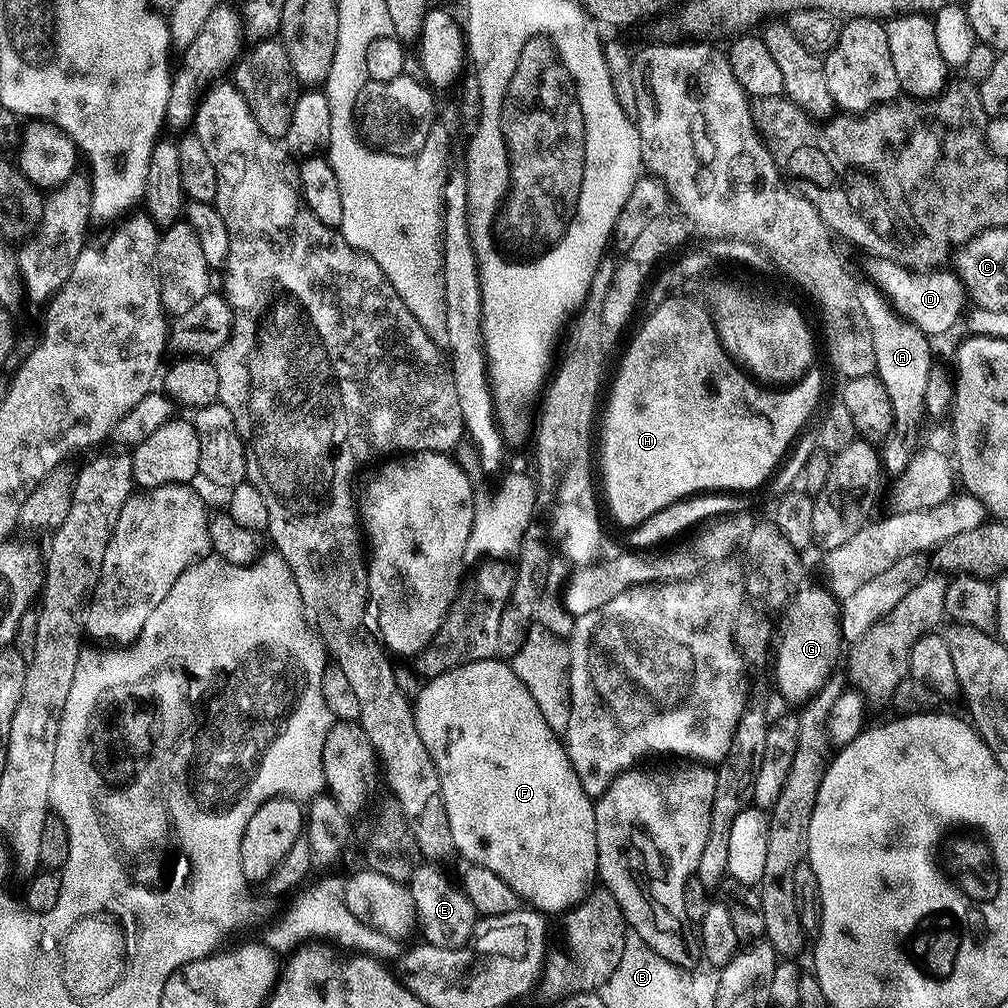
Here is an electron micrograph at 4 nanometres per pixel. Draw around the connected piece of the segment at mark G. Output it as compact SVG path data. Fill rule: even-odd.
M809 586L801 587L800 591L796 593L791 604L786 609L786 615L788 615L788 621L784 624L784 637L779 637L778 647L774 652L774 660L776 656L776 688L780 691L780 696L784 700L789 700L790 703L796 704L795 706L803 706L808 703L812 697L817 696L822 690L825 683L828 681L828 677L833 675L834 669L832 668L836 664L836 655L840 652L840 644L842 645L842 637L840 635L840 606L841 601L837 600L827 587L820 586L820 588L808 588Z

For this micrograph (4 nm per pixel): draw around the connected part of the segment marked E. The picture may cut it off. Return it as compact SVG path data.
M436 862L421 863L414 870L408 889L414 898L418 932L427 943L443 948L463 948L471 941L476 931L478 913L470 902L467 892L440 869Z

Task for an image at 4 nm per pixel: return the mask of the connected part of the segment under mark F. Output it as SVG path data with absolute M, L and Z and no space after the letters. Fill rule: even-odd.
M500 658L479 660L433 676L414 697L414 711L418 734L422 734L422 742L426 750L430 750L430 758L434 758L434 766L442 782L442 802L446 806L446 818L450 818L453 849L457 853L461 852L466 858L465 861L486 866L486 870L494 870L494 874L505 880L520 895L521 901L535 911L545 914L551 912L564 914L568 909L575 908L588 895L590 885L593 883L591 880L597 875L596 806L593 797L588 796L586 790L582 790L582 782L578 774L574 774L574 766L570 762L568 751L564 749L563 739L557 732L550 730L550 726L546 726L546 718L542 718L534 697L530 695L530 690L526 690L526 686L518 678L511 663Z

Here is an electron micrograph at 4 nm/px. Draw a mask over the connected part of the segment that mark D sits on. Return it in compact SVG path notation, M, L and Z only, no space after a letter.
M872 258L868 260L868 272L872 275L871 283L879 288L900 315L905 316L911 324L916 324L929 338L937 338L948 332L956 323L961 323L965 311L966 289L952 270L929 270L913 272L889 260Z

